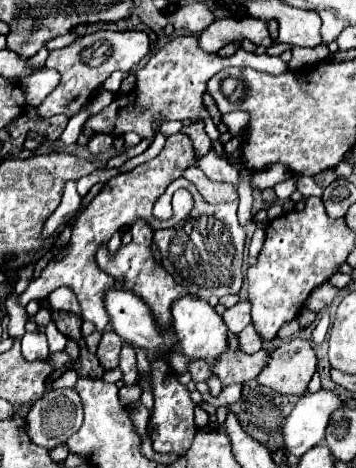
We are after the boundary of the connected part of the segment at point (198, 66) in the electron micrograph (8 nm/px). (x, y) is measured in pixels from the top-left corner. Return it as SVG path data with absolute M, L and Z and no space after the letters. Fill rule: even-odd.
M178 36L174 40L170 40L166 46L162 46L160 50L156 50L150 58L150 62L140 68L136 72L138 78L138 86L134 92L130 92L128 96L120 96L112 102L110 108L102 110L100 114L92 116L86 126L96 130L96 132L104 132L104 134L112 134L112 136L124 136L126 132L136 132L140 138L154 138L156 130L152 126L154 120L162 118L162 120L184 120L184 118L204 118L206 124L206 134L212 140L220 140L220 132L216 130L210 114L204 110L202 104L202 94L206 92L206 82L218 74L220 70L228 68L228 66L240 66L240 68L254 68L260 72L268 72L268 74L280 74L286 70L286 62L280 56L256 56L250 54L246 50L238 50L236 54L228 56L228 58L220 58L216 54L208 54L198 46L198 38L196 36Z

